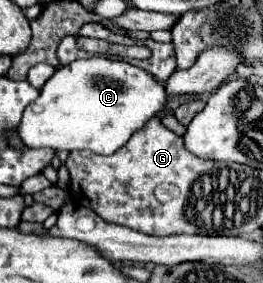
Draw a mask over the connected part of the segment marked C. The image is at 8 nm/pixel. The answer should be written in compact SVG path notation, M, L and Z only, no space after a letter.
M79 59L59 67L41 87L39 97L27 105L17 135L31 149L89 149L99 155L111 155L123 147L153 115L157 115L165 103L167 93L163 83L151 79L147 71L121 59Z

